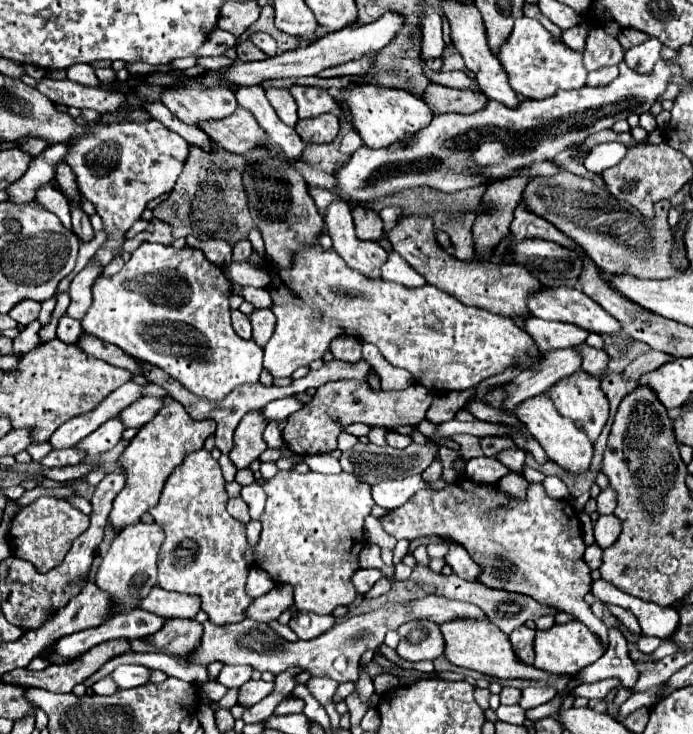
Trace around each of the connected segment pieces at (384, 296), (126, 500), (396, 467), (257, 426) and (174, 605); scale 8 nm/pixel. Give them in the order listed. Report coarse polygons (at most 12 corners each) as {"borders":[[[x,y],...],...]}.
{"borders":[[[334,248],[270,276],[264,368],[290,376],[342,334],[430,392],[530,354],[510,318],[372,280]],[[166,396],[120,456],[116,528],[140,522],[164,480],[216,432]],[[358,442],[340,464],[378,484],[422,474],[438,446],[412,442],[396,450]],[[262,410],[248,412],[234,432],[230,460],[248,468],[268,448]],[[154,586],[138,608],[164,618],[194,618],[196,596]]]}

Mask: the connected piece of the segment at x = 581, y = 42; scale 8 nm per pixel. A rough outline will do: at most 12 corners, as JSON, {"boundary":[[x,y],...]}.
{"boundary":[[588,28],[562,32],[562,40],[578,52],[584,52]]}

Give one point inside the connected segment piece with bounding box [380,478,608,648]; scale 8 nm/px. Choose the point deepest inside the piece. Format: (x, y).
(533, 545)

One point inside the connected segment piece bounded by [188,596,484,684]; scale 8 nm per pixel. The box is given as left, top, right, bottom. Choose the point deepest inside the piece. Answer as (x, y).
(336, 654)

